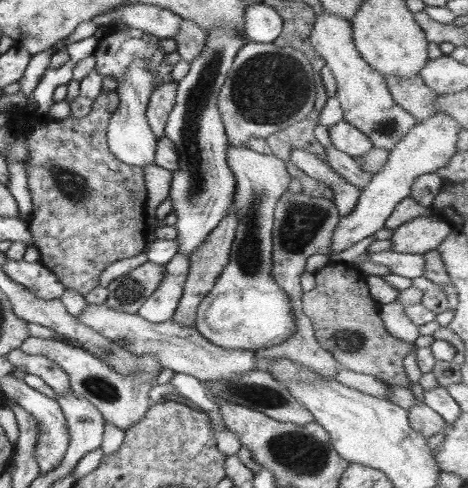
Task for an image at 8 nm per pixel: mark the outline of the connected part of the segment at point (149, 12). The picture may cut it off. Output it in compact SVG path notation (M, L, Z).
M132 4L119 7L110 13L100 13L92 21L98 26L112 26L112 22L122 22L128 27L143 30L152 36L174 38L180 30L182 17L167 8L152 4Z

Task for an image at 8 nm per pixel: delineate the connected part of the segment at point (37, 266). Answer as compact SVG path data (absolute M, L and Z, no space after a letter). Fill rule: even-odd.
M7 258L2 268L6 276L25 286L34 296L42 300L59 299L65 290L61 280L40 262L28 263Z

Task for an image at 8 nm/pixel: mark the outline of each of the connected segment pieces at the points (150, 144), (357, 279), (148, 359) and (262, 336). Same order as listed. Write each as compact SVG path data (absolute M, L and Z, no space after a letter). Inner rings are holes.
M135 58L127 68L126 74L118 81L116 91L119 103L106 130L107 145L118 160L130 166L144 168L154 164L157 138L147 124L147 106L155 86L155 74L143 58Z
M334 262L316 272L314 280L314 287L304 292L301 299L318 345L348 370L374 376L388 386L411 388L403 363L412 345L386 331L379 315L380 304L370 296L363 272L352 264Z
M30 336L30 338L26 338L25 342L22 342L20 350L26 355L42 355L62 367L62 370L70 377L70 391L94 405L102 413L106 423L109 422L124 431L142 420L151 408L152 402L148 396L149 391L153 388L152 381L164 369L152 355L140 355L136 356L138 369L134 375L130 375L130 377L118 375L108 363L86 353L86 350L55 339L46 340Z
M229 142L226 160L236 181L233 207L238 222L230 260L198 306L195 327L202 337L216 346L256 352L266 346L282 344L294 334L295 316L289 298L271 275L275 206L288 190L292 176L286 163L276 155L260 154L250 148L234 146L232 142ZM212 304L224 312L224 322L216 324L232 324L236 328L236 340L226 340L226 328L214 328Z

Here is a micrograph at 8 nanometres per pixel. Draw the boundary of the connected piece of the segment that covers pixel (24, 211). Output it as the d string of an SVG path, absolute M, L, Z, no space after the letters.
M14 161L7 163L10 171L10 180L7 184L8 190L16 199L18 207L18 218L24 222L31 219L33 202L28 186L28 173L24 161Z

